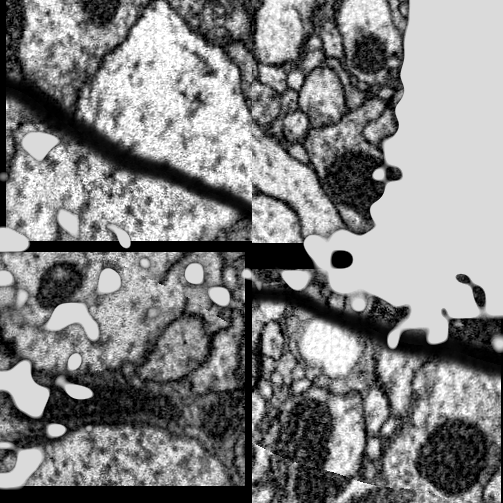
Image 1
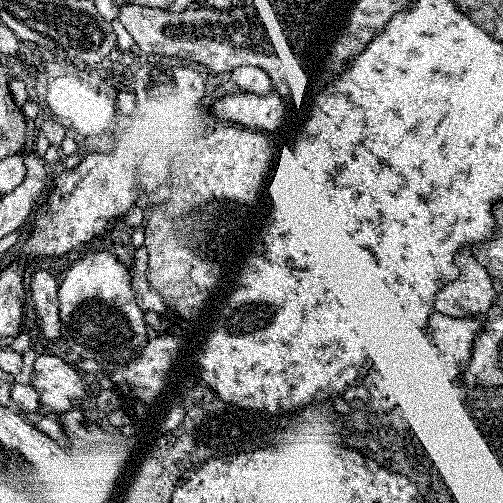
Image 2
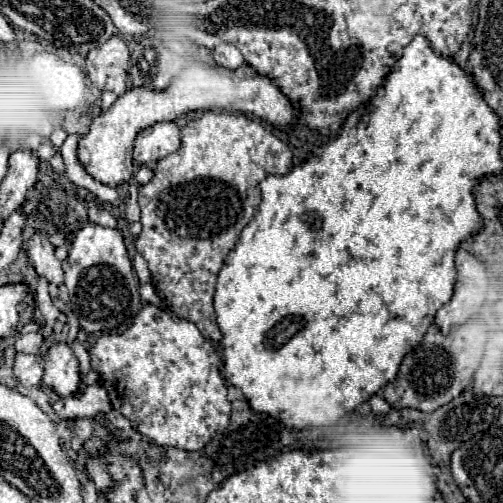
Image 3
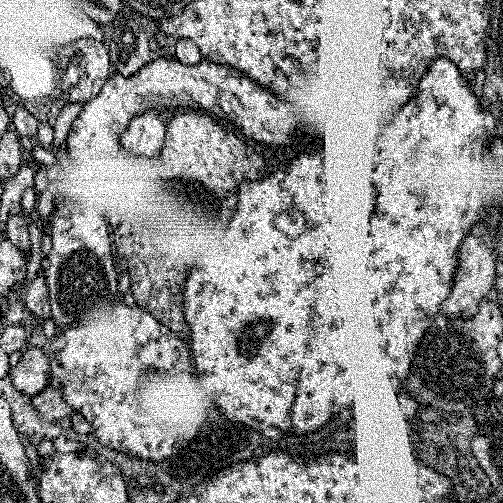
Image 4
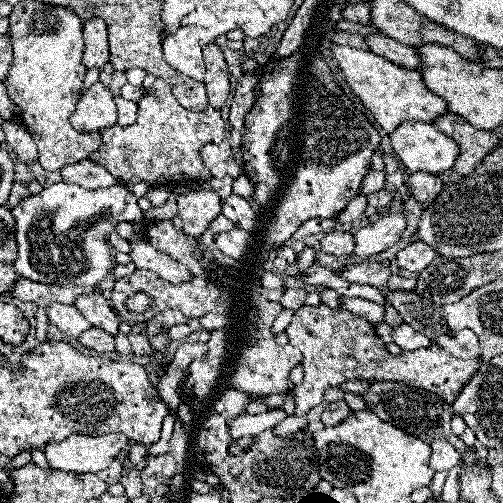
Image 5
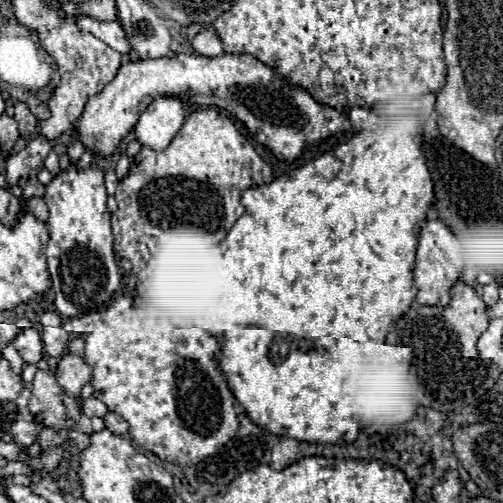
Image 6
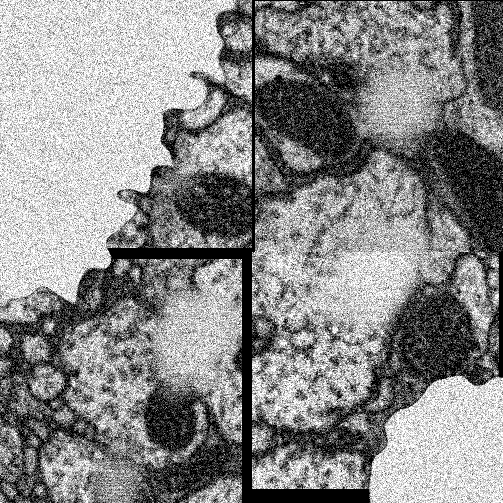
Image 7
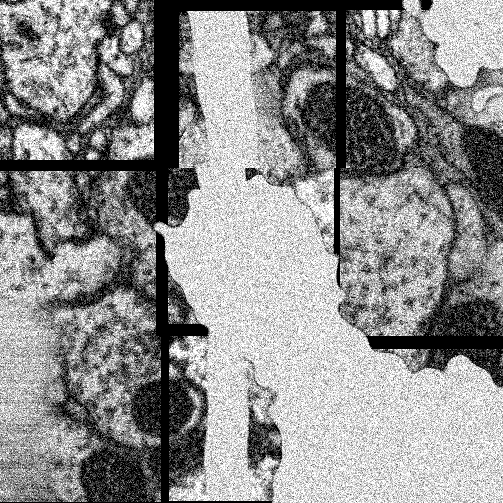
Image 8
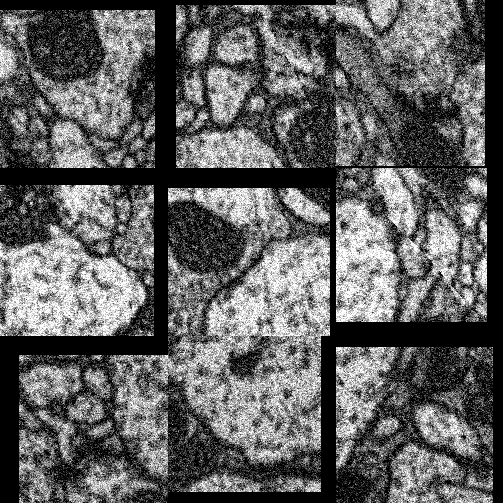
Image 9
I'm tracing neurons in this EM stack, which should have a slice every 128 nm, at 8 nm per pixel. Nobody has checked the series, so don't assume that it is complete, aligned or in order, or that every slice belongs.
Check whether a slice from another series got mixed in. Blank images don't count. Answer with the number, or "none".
5

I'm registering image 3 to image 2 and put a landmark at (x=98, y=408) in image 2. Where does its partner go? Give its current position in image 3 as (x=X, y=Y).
(x=96, y=389)

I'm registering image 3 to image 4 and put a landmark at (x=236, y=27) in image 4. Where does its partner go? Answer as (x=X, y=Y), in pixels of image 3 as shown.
(x=276, y=26)

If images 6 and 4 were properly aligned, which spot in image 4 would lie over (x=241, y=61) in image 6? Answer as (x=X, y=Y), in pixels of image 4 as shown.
(x=218, y=64)

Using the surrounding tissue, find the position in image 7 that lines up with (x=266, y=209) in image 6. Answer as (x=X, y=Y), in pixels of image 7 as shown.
(x=284, y=211)

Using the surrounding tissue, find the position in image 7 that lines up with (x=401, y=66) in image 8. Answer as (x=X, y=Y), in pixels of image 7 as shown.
(x=370, y=68)

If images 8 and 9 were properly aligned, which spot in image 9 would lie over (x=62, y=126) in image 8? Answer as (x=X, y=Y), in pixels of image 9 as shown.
(x=103, y=142)

